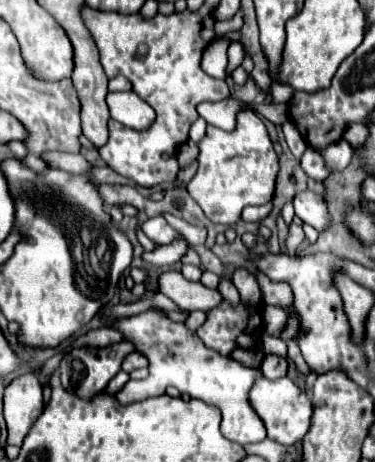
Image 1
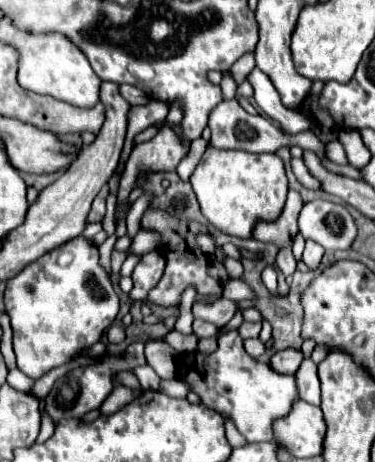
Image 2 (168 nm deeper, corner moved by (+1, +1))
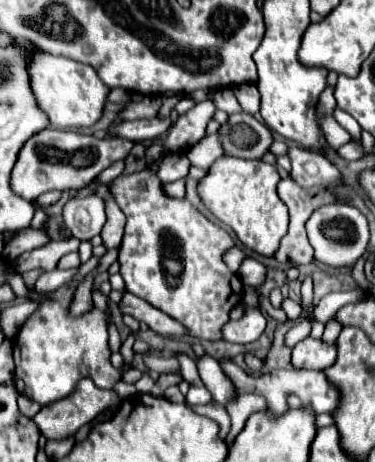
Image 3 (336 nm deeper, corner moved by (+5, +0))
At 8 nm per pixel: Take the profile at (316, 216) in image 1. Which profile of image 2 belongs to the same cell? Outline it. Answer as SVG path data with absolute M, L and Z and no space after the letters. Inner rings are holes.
M324 199L306 203L298 217L298 225L304 239L316 241L326 251L350 249L358 235L358 227L348 209Z

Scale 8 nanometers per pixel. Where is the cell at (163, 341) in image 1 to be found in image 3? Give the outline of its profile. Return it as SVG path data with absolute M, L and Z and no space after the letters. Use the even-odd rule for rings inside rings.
M224 356L220 358L220 366L224 370L224 374L232 380L234 388L236 388L236 394L242 396L242 394L260 394L264 400L266 400L266 412L272 414L272 416L282 416L286 414L288 410L288 396L294 394L302 400L302 404L306 406L312 406L316 412L326 412L326 414L332 414L334 408L338 406L338 392L334 386L328 384L324 372L318 372L318 370L270 370L258 378L246 374L238 364L232 362L232 358Z

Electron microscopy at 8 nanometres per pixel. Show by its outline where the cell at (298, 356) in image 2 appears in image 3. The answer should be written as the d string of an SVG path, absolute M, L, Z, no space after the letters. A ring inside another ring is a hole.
M304 338L292 348L290 362L294 368L306 368L306 370L324 370L328 368L336 358L334 344L326 344L324 340Z

